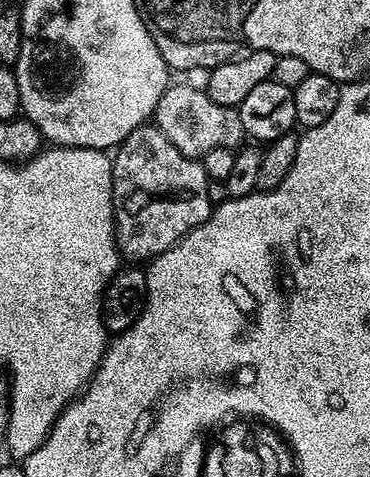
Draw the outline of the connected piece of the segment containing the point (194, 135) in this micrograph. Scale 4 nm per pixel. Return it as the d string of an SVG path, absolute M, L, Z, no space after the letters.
M173 83L162 94L162 98L158 98L158 106L154 113L155 127L162 130L162 134L166 134L166 138L170 138L170 142L174 142L174 146L178 146L178 150L182 150L182 154L193 158L202 158L210 150L218 150L219 148L239 149L239 144L246 140L244 127L242 126L242 118L236 108L227 108L218 102L214 102L214 98L210 98L207 91L191 88L188 84Z

